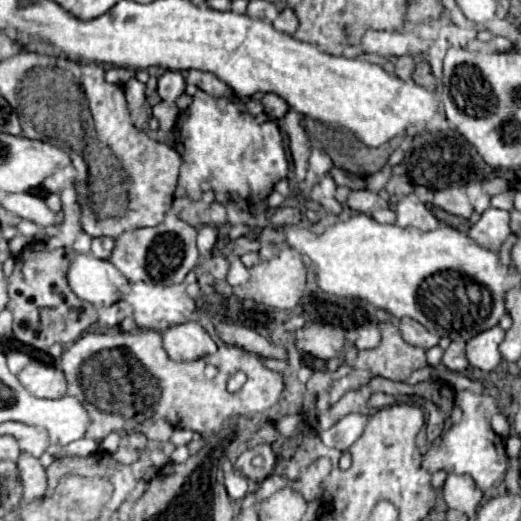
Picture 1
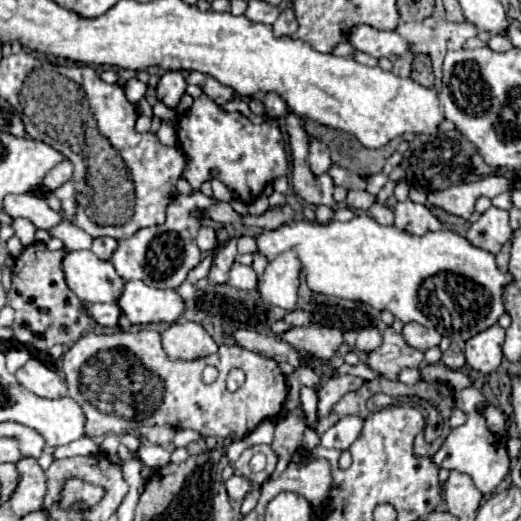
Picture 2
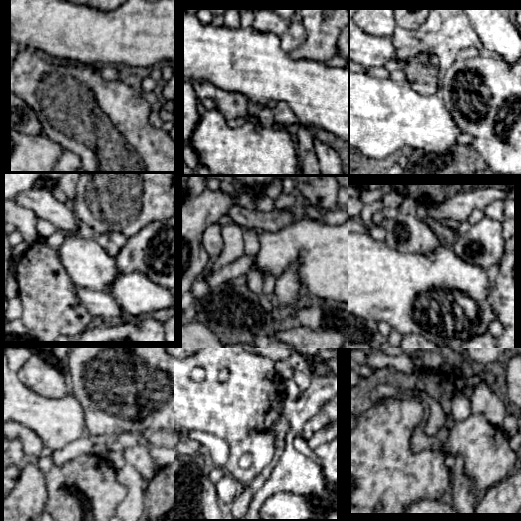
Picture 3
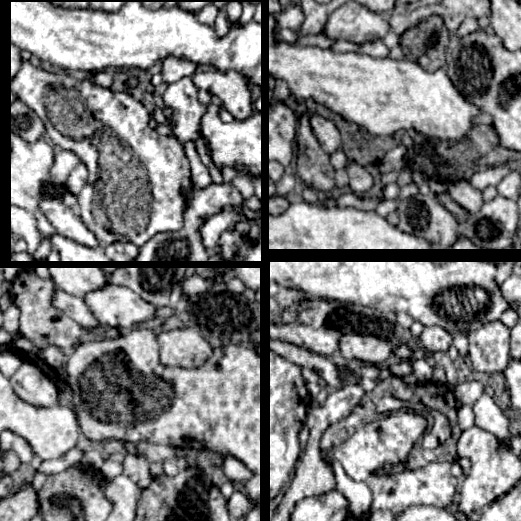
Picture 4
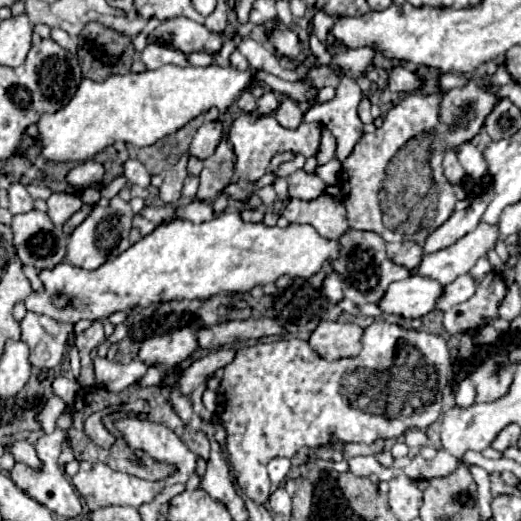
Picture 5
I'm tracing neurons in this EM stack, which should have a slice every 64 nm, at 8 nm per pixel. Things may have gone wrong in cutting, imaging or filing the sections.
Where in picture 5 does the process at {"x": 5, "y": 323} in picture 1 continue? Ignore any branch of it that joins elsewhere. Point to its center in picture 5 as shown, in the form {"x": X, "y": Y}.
{"x": 510, "y": 307}

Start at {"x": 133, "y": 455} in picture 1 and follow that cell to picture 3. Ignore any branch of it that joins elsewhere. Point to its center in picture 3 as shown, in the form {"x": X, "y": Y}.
{"x": 164, "y": 456}

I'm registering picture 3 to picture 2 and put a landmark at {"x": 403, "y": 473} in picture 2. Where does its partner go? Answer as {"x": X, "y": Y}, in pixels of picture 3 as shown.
{"x": 406, "y": 464}

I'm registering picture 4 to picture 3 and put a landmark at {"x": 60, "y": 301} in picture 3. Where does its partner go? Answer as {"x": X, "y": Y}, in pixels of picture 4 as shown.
{"x": 54, "y": 315}

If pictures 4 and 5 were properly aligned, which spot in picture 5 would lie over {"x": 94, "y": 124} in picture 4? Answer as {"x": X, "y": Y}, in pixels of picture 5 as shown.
{"x": 437, "y": 122}

